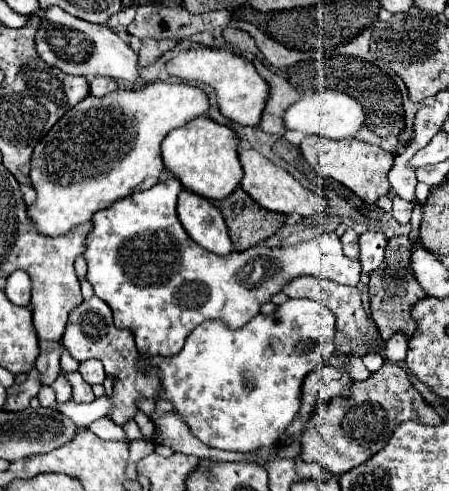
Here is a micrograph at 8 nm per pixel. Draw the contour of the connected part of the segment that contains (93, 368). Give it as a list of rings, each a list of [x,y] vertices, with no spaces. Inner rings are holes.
[[[87,360],[87,362],[81,362],[79,366],[79,374],[83,376],[83,380],[87,384],[103,384],[105,380],[105,372],[103,372],[103,364],[99,360]]]

